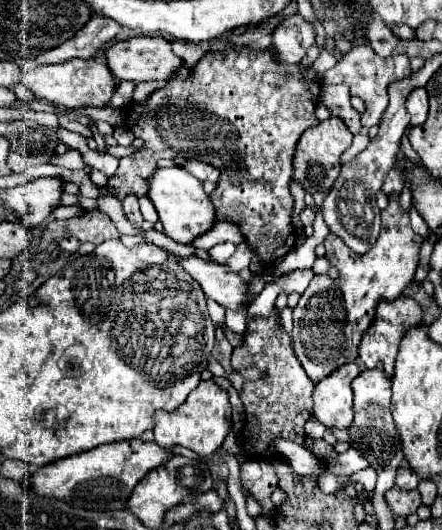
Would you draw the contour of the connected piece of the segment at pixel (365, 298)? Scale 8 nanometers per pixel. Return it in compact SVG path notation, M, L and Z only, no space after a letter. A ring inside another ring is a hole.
M396 192L388 194L388 206L382 210L380 236L366 254L356 254L334 234L328 234L324 240L326 258L338 268L340 278L324 280L324 276L314 276L292 312L292 346L312 382L328 376L334 368L356 360L360 338L374 320L378 300L398 298L414 280L422 240L424 238L412 230L408 212L400 206Z

